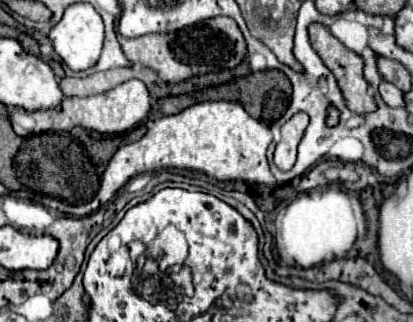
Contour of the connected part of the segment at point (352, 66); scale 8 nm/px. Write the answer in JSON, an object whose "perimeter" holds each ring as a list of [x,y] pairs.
{"perimeter":[[[318,22],[310,24],[310,26],[308,26],[308,34],[310,34],[310,44],[312,44],[314,52],[316,52],[316,54],[320,56],[320,60],[326,64],[326,68],[334,74],[334,78],[336,78],[336,82],[338,82],[338,88],[340,88],[342,94],[344,94],[346,106],[348,106],[352,112],[356,112],[356,114],[366,114],[366,112],[376,110],[374,98],[372,98],[372,94],[370,94],[370,90],[368,90],[368,82],[366,82],[364,76],[362,76],[362,68],[364,68],[362,58],[360,58],[356,52],[348,50],[340,40],[336,40],[324,24],[318,24]]]}

